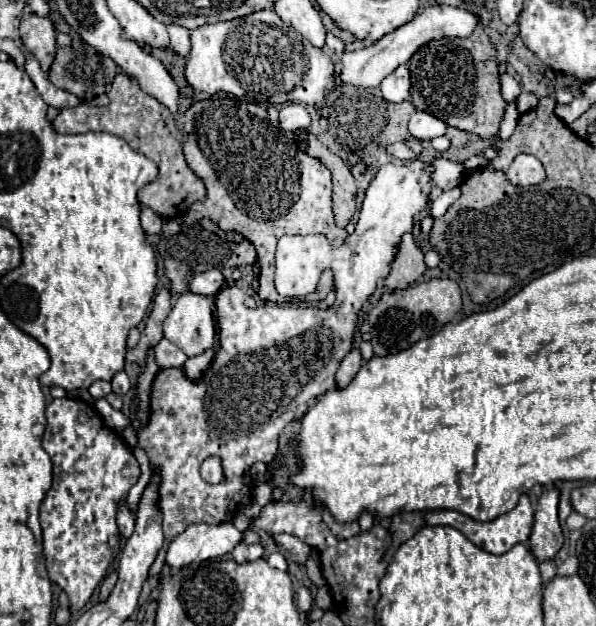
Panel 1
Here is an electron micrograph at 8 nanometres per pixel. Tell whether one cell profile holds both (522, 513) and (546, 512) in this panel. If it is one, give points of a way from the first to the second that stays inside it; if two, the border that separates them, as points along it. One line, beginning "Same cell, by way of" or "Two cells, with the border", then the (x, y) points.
Two cells, with the border (529, 541), (534, 524), (534, 504)

